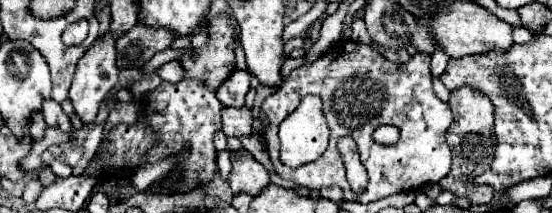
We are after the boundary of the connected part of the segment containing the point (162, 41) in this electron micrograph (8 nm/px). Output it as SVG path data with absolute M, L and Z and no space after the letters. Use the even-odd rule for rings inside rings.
M137 21L131 31L119 37L117 41L117 65L119 69L129 69L129 67L141 67L145 65L155 53L169 49L171 43L179 35L173 35L171 31L155 29L155 27L145 27L145 23Z

